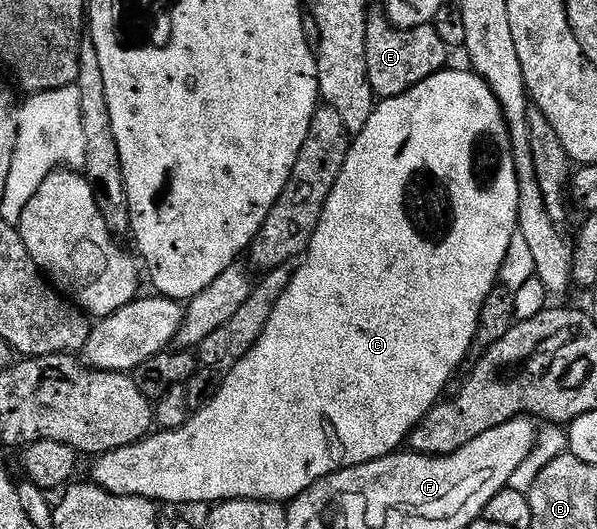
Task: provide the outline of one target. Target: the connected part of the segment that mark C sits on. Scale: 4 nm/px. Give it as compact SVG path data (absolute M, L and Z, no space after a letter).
M465 69L441 70L408 92L395 98L381 99L375 105L366 127L359 134L353 135L344 168L324 204L316 232L304 257L297 263L288 288L284 288L284 296L276 300L276 308L272 308L268 324L264 324L260 340L256 340L254 347L229 367L230 375L221 379L214 397L197 412L191 413L180 428L151 432L136 444L97 455L93 459L92 482L95 486L116 496L148 498L155 504L217 504L238 502L242 498L249 502L289 504L321 478L327 478L329 474L344 468L386 458L407 445L413 430L445 395L442 393L450 377L461 368L462 361L467 361L470 346L478 331L484 300L488 300L490 293L499 285L498 273L504 264L504 255L508 253L508 244L512 244L512 236L518 228L520 188L514 163L514 145L510 143L510 129L506 127L504 112L488 84L473 69Z

